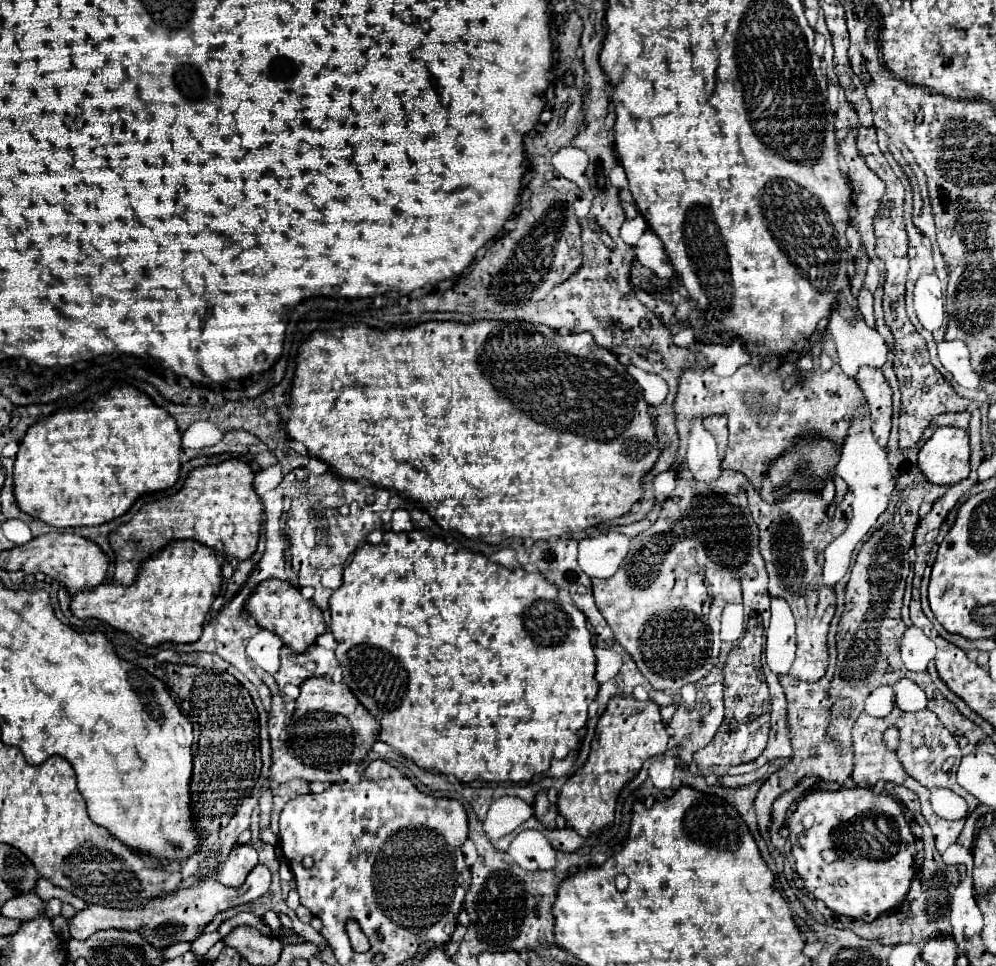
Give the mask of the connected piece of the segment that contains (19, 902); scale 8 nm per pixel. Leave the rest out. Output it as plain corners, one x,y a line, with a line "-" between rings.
27,893
27,895
19,895
9,899
3,907
1,907
1,915
9,917
9,919
31,920
40,914
46,915
47,907
45,901
39,899
35,893

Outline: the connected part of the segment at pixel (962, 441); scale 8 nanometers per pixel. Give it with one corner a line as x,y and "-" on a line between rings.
939,427
919,449
919,469
933,485
955,485
969,475
969,437
955,427

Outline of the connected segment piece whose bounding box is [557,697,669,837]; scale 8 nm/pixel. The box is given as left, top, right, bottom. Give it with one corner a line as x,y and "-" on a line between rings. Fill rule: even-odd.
613,697
605,713
597,721
595,739
591,741
591,751
583,767
571,775
559,793
559,813
567,819
579,835
587,837
599,831
603,825
613,821
617,795
625,783
641,769
641,765
653,757
667,751
669,733
659,715
659,705
655,701
637,701
635,697

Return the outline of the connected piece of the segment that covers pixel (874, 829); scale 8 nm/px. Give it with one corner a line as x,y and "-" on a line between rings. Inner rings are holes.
867,787
813,791
789,815
789,833
797,839
791,853
803,887
833,913
871,923
905,899
915,877
917,851
895,797
877,795
-
827,851
835,853
833,861
827,861

